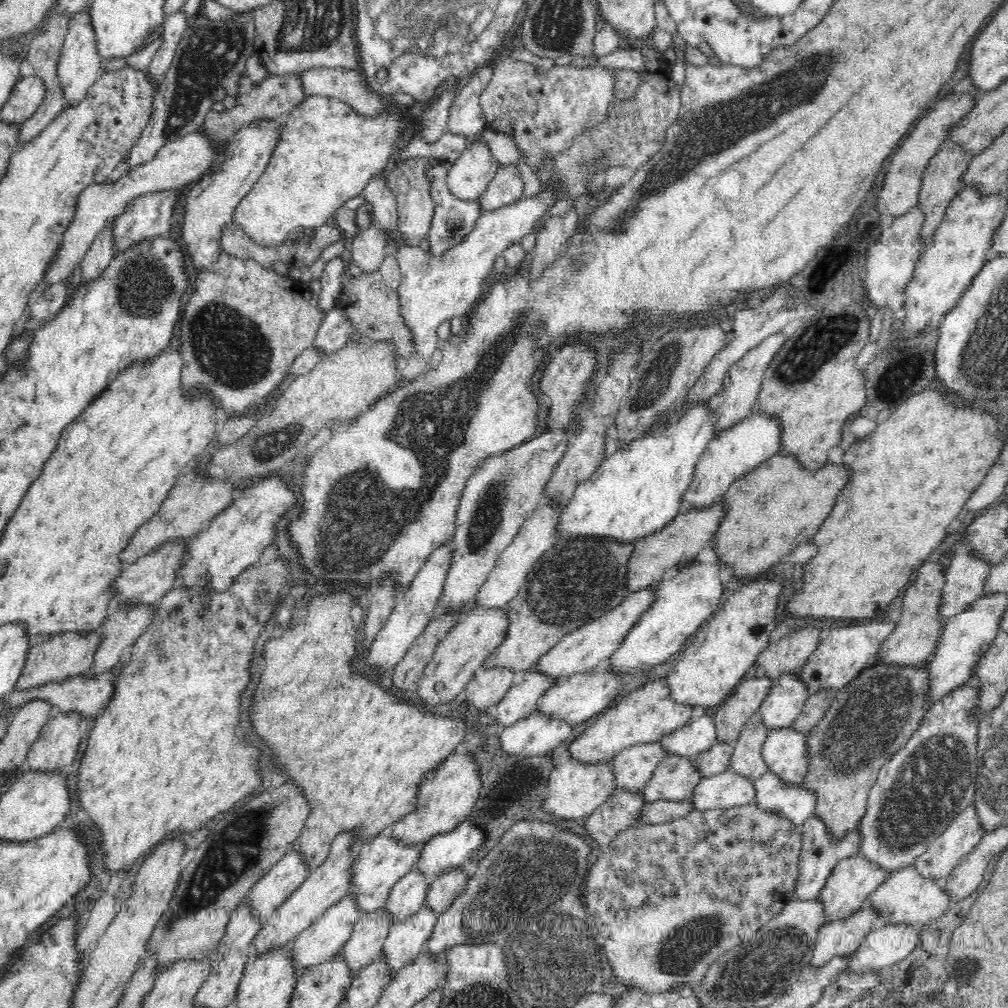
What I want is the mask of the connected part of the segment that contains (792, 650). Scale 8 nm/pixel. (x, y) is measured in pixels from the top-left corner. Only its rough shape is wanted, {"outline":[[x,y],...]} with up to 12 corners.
{"outline":[[806,626],[769,644],[754,667],[772,681],[797,674],[820,642]]}

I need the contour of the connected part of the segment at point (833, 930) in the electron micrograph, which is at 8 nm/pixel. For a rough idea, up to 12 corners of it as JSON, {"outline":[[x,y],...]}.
{"outline":[[870,908],[826,922],[808,966],[850,955],[877,925]]}

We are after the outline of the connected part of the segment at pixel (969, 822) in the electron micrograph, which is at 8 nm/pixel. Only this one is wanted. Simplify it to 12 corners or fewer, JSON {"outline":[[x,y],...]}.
{"outline":[[973,805],[937,836],[913,870],[942,883],[983,837]]}

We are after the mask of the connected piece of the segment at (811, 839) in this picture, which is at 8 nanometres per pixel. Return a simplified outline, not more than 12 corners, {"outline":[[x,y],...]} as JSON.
{"outline":[[821,820],[803,824],[794,896],[818,899],[839,860],[857,854],[859,832],[833,842]]}

